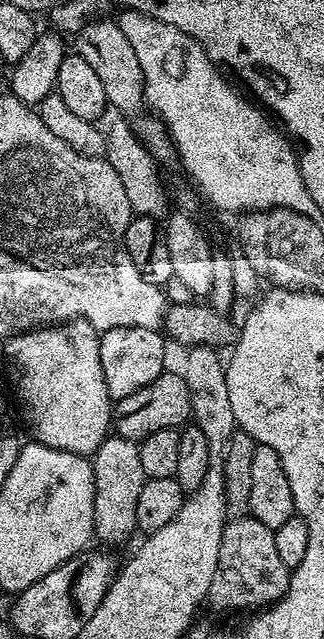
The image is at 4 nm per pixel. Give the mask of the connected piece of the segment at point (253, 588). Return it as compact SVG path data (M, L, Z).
M231 517L223 524L221 553L217 553L217 569L209 585L207 599L215 607L262 609L282 599L291 580L291 571L277 553L274 531L250 517Z

